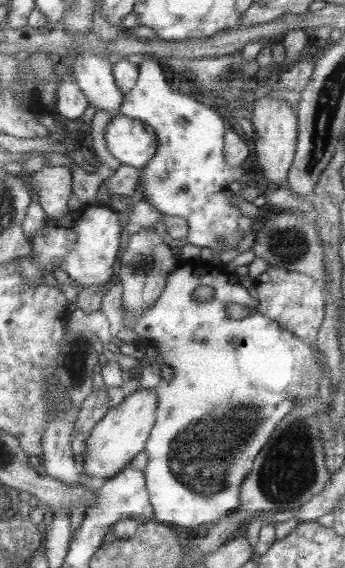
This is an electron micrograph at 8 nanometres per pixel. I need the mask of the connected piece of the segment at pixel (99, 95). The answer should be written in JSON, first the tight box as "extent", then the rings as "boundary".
{"extent":[74,53,125,120],"boundary":[[[91,53],[81,54],[74,66],[74,75],[89,103],[98,111],[108,113],[109,120],[120,116],[125,93],[114,77],[114,61]]]}

